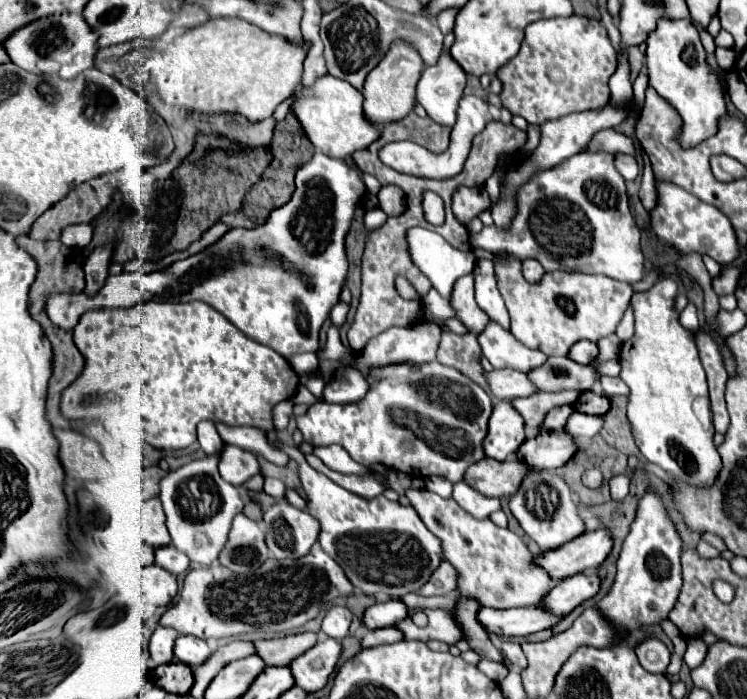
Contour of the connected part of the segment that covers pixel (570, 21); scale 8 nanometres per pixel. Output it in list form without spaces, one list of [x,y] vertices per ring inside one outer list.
[[[577,15],[535,21],[525,29],[525,39],[517,57],[495,73],[503,85],[499,99],[511,115],[519,115],[531,125],[541,125],[573,111],[603,107],[609,99],[607,83],[615,67],[617,51],[599,21]]]

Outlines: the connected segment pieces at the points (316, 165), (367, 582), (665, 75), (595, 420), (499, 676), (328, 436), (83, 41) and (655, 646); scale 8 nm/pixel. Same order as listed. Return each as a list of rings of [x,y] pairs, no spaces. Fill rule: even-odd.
[[[315,153],[295,175],[295,191],[283,207],[275,209],[263,225],[245,229],[231,227],[217,243],[209,245],[197,255],[173,263],[171,267],[155,273],[121,273],[107,277],[103,289],[91,299],[85,293],[51,293],[45,299],[47,317],[61,329],[73,329],[85,311],[101,307],[135,307],[139,301],[203,301],[225,315],[239,331],[247,337],[271,347],[283,357],[317,351],[319,329],[329,317],[331,307],[339,301],[339,293],[347,279],[347,257],[345,257],[345,233],[351,227],[355,205],[365,195],[365,185],[355,167],[345,165],[339,159],[331,159],[323,153]]]
[[[275,441],[275,445],[299,463],[299,477],[309,497],[309,513],[321,523],[319,543],[323,551],[339,563],[355,587],[367,595],[387,593],[391,597],[401,597],[405,593],[417,593],[423,583],[427,583],[441,563],[443,547],[439,539],[427,531],[411,505],[393,503],[383,495],[375,499],[351,495],[325,475],[311,469],[303,453],[293,445],[283,445],[279,441]]]
[[[659,19],[655,31],[647,37],[649,85],[665,97],[683,119],[683,147],[693,147],[717,133],[717,121],[727,111],[723,99],[723,79],[707,65],[707,55],[699,31],[689,19]]]
[[[573,413],[563,431],[567,431],[581,445],[587,445],[589,439],[601,431],[601,427],[603,427],[603,419],[601,417]]]
[[[483,659],[477,667],[479,667],[479,671],[483,671],[483,673],[485,673],[489,679],[493,679],[495,683],[501,683],[501,681],[507,677],[507,673],[509,673],[507,667],[503,667],[501,663],[489,661],[489,659]]]
[[[437,361],[423,365],[393,363],[393,365],[369,367],[367,383],[369,391],[359,403],[351,405],[315,403],[315,407],[309,407],[305,415],[297,417],[297,427],[303,433],[305,441],[313,447],[337,443],[351,455],[351,459],[367,467],[371,463],[381,463],[389,469],[407,471],[409,475],[417,475],[421,479],[431,475],[441,475],[453,483],[463,479],[463,473],[469,465],[485,457],[481,441],[487,435],[487,419],[491,415],[493,403],[483,387],[471,383],[471,379],[461,375],[457,369],[451,369]],[[395,411],[403,415],[397,417],[393,415]]]
[[[63,13],[39,19],[19,31],[15,31],[5,49],[11,61],[25,71],[33,71],[37,75],[57,75],[59,79],[75,79],[85,69],[93,67],[93,57],[97,53],[97,35],[89,29],[83,15],[79,13]]]
[[[647,637],[643,639],[637,649],[635,649],[639,663],[649,671],[649,673],[665,673],[665,669],[669,667],[669,659],[671,659],[671,651],[667,649],[667,645],[657,639],[657,637]]]

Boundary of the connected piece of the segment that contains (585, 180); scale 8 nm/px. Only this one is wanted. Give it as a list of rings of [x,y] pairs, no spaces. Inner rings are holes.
[[[577,153],[575,157],[565,159],[551,171],[541,171],[531,179],[517,195],[517,215],[507,231],[493,227],[483,227],[481,233],[471,235],[473,249],[485,249],[491,253],[509,251],[515,259],[537,259],[545,271],[583,271],[583,273],[599,273],[617,281],[637,283],[643,273],[643,253],[639,247],[641,233],[635,225],[635,219],[629,211],[629,197],[625,179],[613,165],[611,153]]]

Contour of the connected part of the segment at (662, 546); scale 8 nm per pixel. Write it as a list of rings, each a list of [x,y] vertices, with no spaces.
[[[647,491],[639,499],[637,517],[631,523],[631,531],[623,543],[619,561],[617,561],[617,577],[611,591],[597,603],[611,623],[619,629],[635,631],[647,625],[659,623],[659,619],[667,617],[673,609],[679,589],[681,589],[681,565],[679,565],[681,539],[665,513],[661,499]]]

